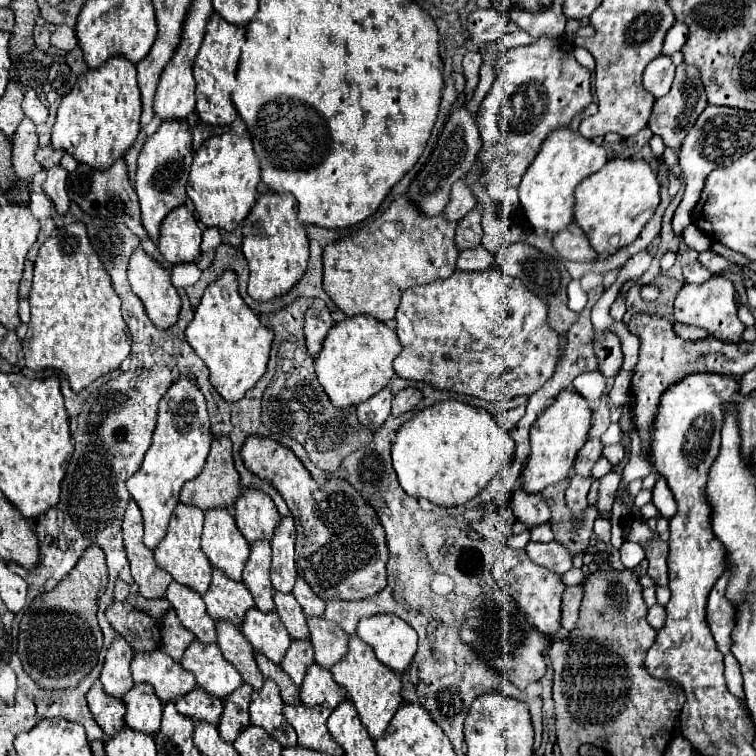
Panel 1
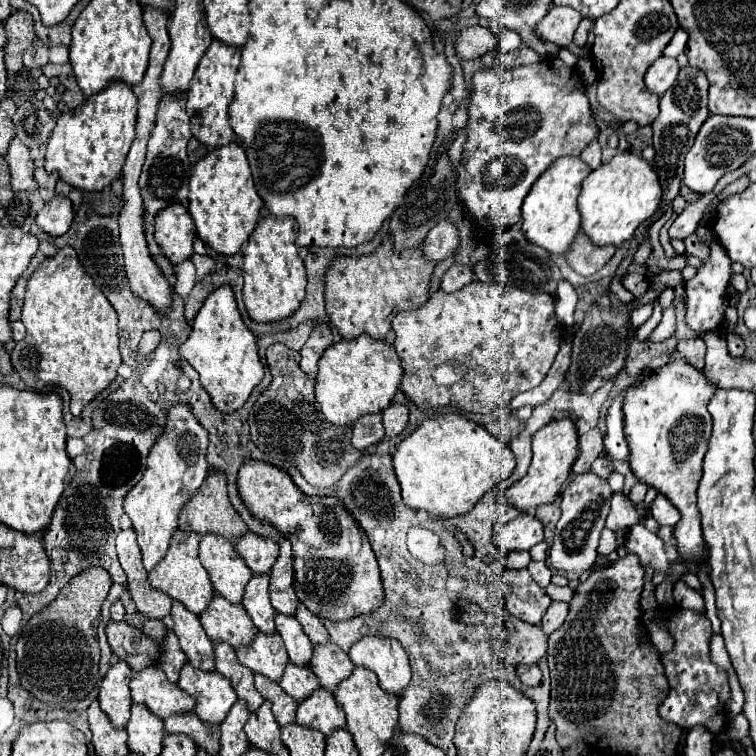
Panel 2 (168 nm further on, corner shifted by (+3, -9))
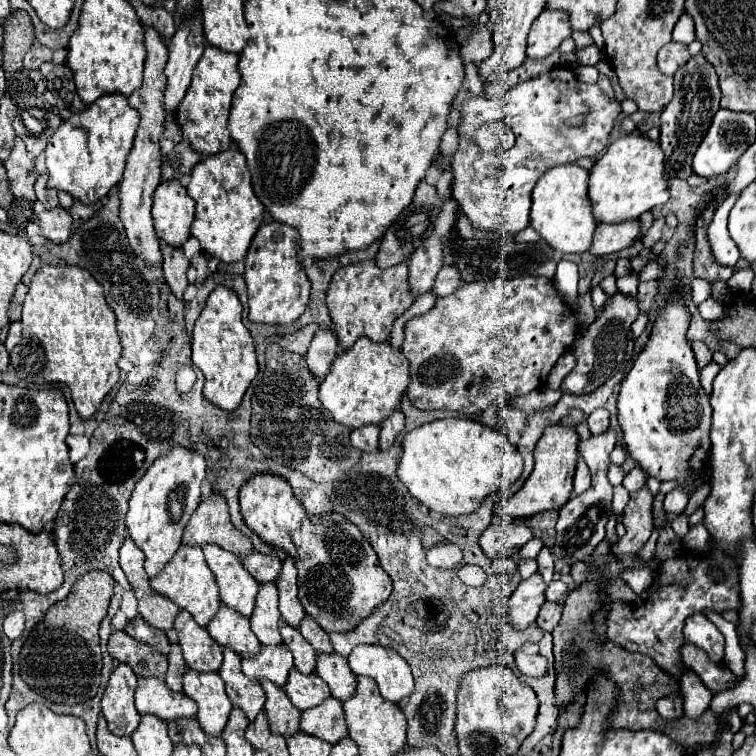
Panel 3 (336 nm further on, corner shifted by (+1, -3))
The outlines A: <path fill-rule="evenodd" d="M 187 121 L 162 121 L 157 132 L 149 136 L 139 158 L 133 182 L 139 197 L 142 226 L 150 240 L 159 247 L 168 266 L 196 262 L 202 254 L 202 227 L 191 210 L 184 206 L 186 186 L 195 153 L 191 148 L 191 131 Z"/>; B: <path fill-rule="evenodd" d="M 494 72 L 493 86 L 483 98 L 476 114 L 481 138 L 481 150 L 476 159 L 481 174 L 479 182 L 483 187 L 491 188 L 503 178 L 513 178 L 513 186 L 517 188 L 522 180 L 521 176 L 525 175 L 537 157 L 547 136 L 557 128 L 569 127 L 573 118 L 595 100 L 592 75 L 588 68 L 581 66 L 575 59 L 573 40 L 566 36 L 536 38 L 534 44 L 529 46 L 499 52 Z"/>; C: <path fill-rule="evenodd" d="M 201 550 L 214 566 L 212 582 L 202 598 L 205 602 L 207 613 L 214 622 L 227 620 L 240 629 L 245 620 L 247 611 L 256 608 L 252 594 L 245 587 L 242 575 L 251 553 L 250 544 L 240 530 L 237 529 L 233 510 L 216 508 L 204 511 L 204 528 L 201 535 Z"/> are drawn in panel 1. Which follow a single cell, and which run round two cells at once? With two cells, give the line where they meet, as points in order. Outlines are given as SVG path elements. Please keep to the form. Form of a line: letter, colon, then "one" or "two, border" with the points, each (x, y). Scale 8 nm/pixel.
A: two, border (183, 206), (179, 205), (174, 208), (160, 223), (156, 244)
B: one
C: two, border (214, 568), (217, 567), (232, 579), (241, 581)

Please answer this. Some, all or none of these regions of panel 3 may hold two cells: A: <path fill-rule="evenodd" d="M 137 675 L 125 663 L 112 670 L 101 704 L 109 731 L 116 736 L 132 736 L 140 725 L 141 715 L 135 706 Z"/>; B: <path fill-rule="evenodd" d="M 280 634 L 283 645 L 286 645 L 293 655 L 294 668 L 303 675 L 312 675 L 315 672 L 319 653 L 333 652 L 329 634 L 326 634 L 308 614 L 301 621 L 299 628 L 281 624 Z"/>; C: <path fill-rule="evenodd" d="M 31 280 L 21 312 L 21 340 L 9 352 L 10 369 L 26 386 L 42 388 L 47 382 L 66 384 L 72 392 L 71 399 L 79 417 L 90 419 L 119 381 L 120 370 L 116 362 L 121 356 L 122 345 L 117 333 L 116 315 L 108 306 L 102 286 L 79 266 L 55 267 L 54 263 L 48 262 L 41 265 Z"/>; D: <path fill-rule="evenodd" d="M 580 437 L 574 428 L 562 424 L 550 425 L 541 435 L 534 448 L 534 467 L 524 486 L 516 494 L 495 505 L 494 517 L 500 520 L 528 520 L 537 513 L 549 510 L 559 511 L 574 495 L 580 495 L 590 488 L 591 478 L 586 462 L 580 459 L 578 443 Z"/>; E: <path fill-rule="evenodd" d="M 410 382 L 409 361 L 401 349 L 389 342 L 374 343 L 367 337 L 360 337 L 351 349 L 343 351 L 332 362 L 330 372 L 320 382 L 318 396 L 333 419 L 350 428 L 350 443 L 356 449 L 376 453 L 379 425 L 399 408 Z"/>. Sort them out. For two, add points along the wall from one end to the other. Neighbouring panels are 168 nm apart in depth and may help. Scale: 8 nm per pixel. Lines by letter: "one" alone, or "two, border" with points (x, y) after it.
A: one
B: two, border (299, 628), (303, 638), (319, 652)
C: one
D: two, border (579, 458), (572, 480), (572, 492), (574, 494)
E: two, border (378, 426), (366, 424), (351, 430)

